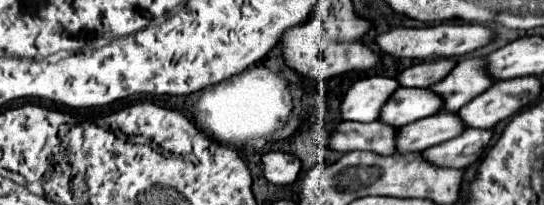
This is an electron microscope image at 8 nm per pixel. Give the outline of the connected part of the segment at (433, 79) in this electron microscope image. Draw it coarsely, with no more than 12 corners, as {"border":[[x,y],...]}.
{"border":[[449,58],[405,68],[395,76],[399,86],[427,88],[447,76]]}

